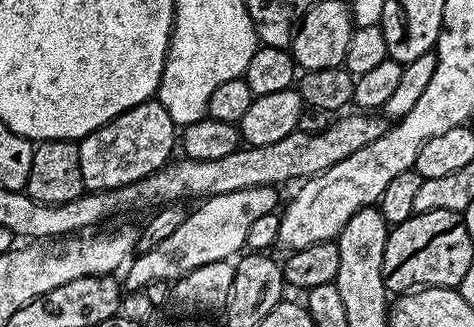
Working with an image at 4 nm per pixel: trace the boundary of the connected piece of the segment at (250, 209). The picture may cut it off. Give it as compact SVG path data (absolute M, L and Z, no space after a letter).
M251 186L247 190L235 190L231 194L202 199L198 203L201 205L186 215L183 226L178 226L166 240L159 242L155 250L147 250L132 257L128 265L129 273L123 276L124 287L144 290L153 280L176 282L199 266L236 257L245 248L251 222L256 222L262 214L278 207L277 192L274 186Z

